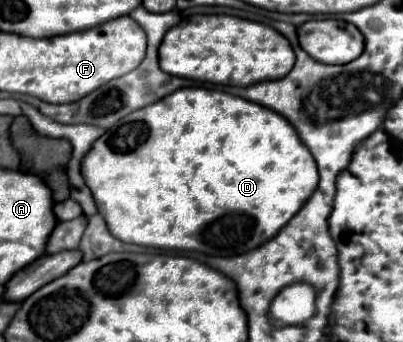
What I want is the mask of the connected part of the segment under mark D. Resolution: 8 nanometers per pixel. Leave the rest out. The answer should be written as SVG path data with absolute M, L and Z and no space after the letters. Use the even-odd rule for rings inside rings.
M179 88L173 94L157 100L151 106L145 106L141 110L135 110L121 118L113 128L109 128L87 152L83 158L83 178L87 178L87 186L91 186L97 210L103 214L109 230L123 242L135 242L141 246L155 246L155 248L175 248L175 250L197 250L207 254L219 254L219 256L233 256L247 250L253 250L261 246L263 242L271 240L287 222L293 218L303 204L311 198L319 184L319 172L317 164L307 150L307 146L297 136L295 128L287 118L273 112L271 108L265 108L257 102L219 92L219 90L207 90L207 88Z

